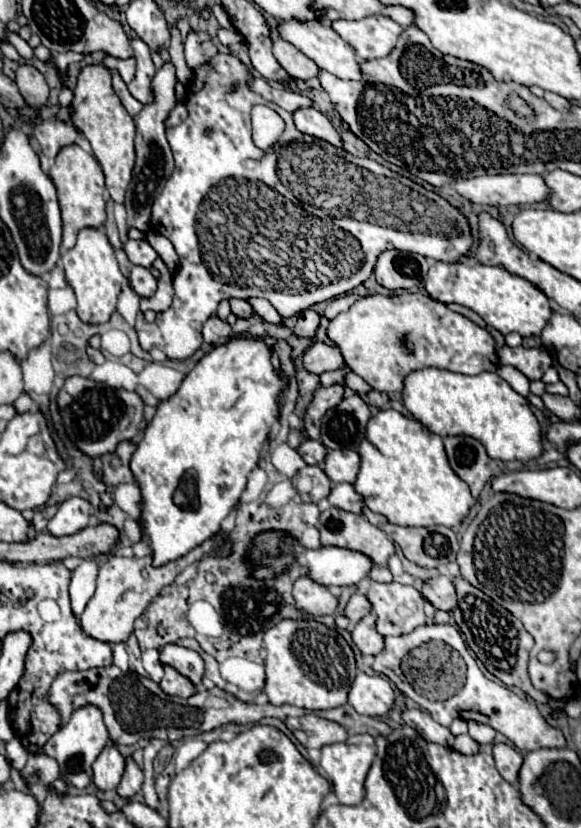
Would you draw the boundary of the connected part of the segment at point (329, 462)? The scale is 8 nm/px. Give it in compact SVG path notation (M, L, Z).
M354 449L328 451L322 469L332 483L354 483L360 469L360 457Z

